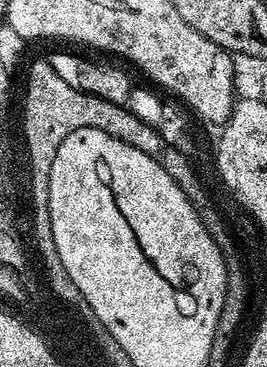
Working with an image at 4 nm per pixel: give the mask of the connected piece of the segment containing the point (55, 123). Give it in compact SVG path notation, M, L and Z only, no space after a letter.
M40 58L32 64L32 69L28 72L29 80L22 85L22 92L29 96L29 147L32 147L32 164L35 168L35 203L36 203L36 228L43 247L43 254L48 263L48 272L52 272L52 284L68 296L68 300L76 300L78 286L70 282L70 274L62 266L62 258L58 258L58 250L54 246L54 234L50 226L50 206L48 205L48 167L54 162L54 152L52 148L56 146L56 140L61 140L60 136L66 138L66 134L74 134L74 130L86 130L87 128L102 128L110 138L118 138L118 142L126 142L126 146L134 146L134 150L142 150L142 154L150 154L154 162L158 162L182 186L182 190L190 198L190 202L196 207L196 213L202 218L210 238L218 246L218 250L224 252L224 261L228 271L228 289L226 297L228 304L236 304L236 300L241 300L246 295L244 289L244 264L240 261L240 252L236 249L236 244L232 241L232 232L224 225L224 220L220 217L218 209L212 205L212 200L208 197L208 192L204 188L199 188L200 176L192 169L193 161L189 157L180 153L166 142L166 139L154 129L142 122L137 114L131 112L128 106L115 105L103 98L95 97L94 94L83 92L82 89L74 89L63 76L50 66L46 58Z

